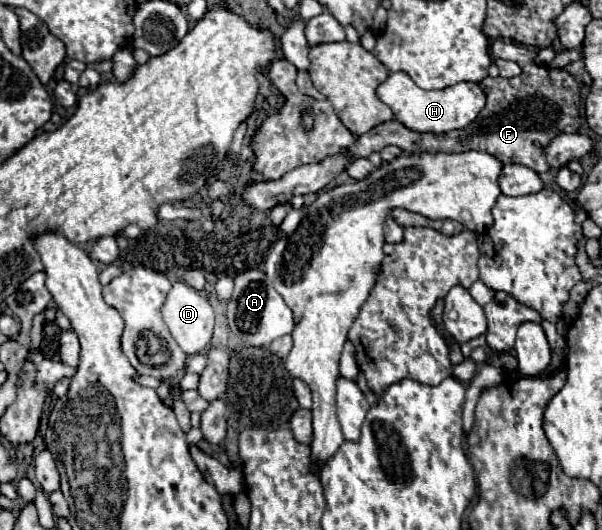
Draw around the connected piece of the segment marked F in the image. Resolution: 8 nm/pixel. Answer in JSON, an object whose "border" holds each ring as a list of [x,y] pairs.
{"border":[[[501,39],[491,43],[493,57],[515,61],[523,73],[515,79],[503,79],[503,77],[487,77],[479,83],[483,93],[487,95],[487,105],[477,115],[475,121],[471,121],[463,129],[455,129],[449,133],[417,133],[401,125],[399,121],[391,119],[385,123],[375,125],[369,133],[357,137],[357,143],[351,147],[349,153],[357,157],[369,157],[373,151],[381,151],[387,145],[397,145],[405,153],[417,155],[417,153],[463,153],[463,151],[485,151],[493,157],[497,157],[501,163],[505,161],[517,161],[537,173],[549,171],[545,165],[545,145],[557,135],[557,133],[577,133],[581,125],[581,95],[579,95],[579,83],[573,75],[569,75],[565,69],[551,69],[545,65],[537,65],[535,53],[517,43],[505,43]]]}

